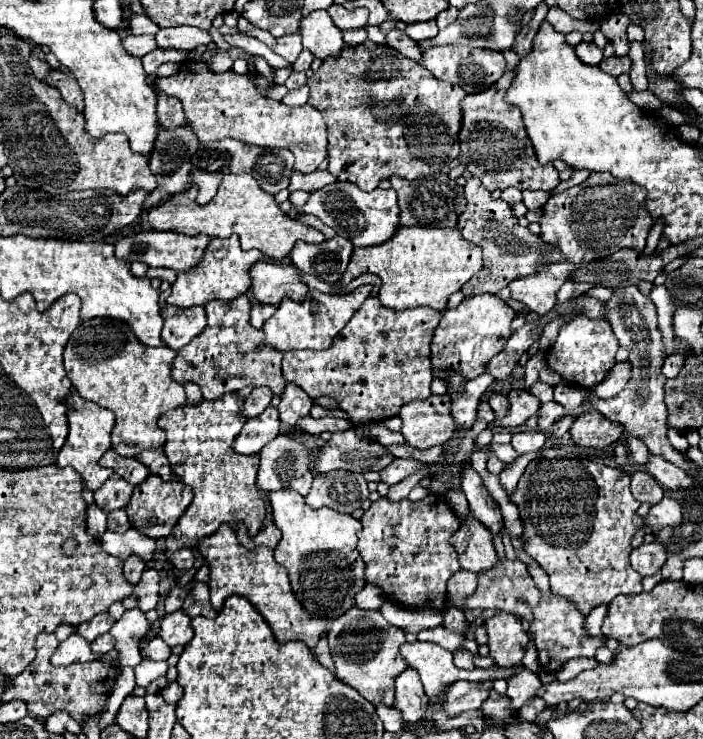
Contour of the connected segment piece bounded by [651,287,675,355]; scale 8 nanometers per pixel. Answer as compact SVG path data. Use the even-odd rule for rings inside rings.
M653 287L651 301L657 307L657 315L659 315L659 323L661 323L661 333L665 335L667 355L671 355L675 351L675 333L673 333L673 311L675 311L675 305L673 305L671 295L667 293L665 287Z

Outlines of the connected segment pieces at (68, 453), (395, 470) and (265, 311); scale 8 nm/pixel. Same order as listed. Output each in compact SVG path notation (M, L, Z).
M77 391L69 395L67 405L71 405L75 411L69 411L69 435L67 435L65 445L59 451L57 463L61 467L73 467L83 477L85 489L97 491L101 483L105 483L113 475L113 471L103 469L99 465L99 459L111 447L111 429L115 425L115 415L109 409L103 409L91 401L85 401L83 397L79 397Z
M393 459L393 463L389 463L379 475L381 475L381 481L387 483L389 487L399 483L401 479L405 479L407 475L415 473L417 469L423 469L425 465L419 463L419 461L413 461L413 459Z
M255 303L255 305L251 307L251 325L253 325L255 329L263 329L265 321L267 321L275 311L277 311L275 305L261 305L261 303Z

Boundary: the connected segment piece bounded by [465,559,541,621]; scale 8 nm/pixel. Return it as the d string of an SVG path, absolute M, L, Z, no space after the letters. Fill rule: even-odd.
M503 559L497 561L497 567L493 571L487 571L485 575L479 575L479 587L477 591L465 601L467 609L499 609L499 611L511 611L515 615L521 615L523 619L531 619L531 609L537 605L537 599L541 597L539 589L535 587L533 579L529 579L529 573L525 571L525 565L515 559Z

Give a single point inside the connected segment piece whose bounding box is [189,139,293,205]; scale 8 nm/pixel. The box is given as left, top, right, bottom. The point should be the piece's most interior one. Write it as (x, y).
(272, 168)

